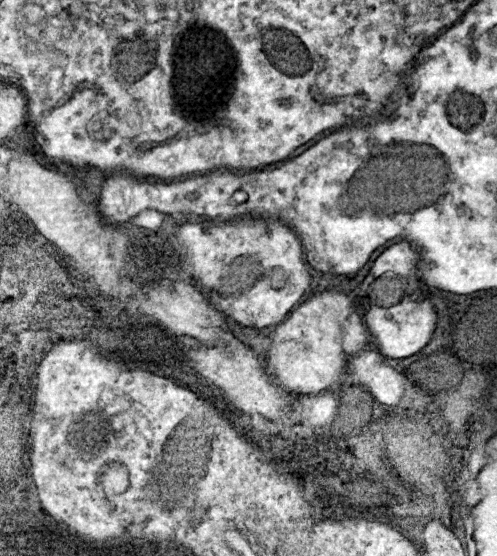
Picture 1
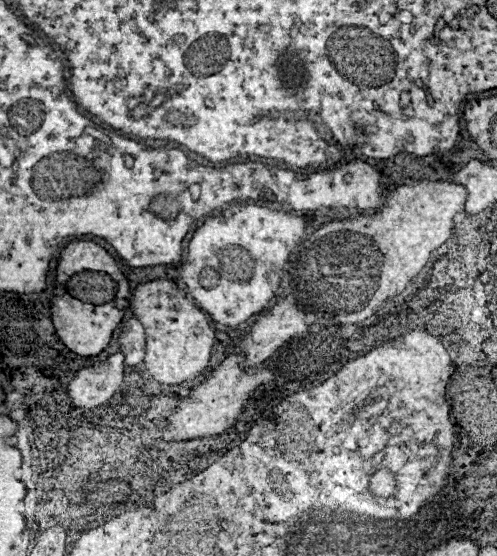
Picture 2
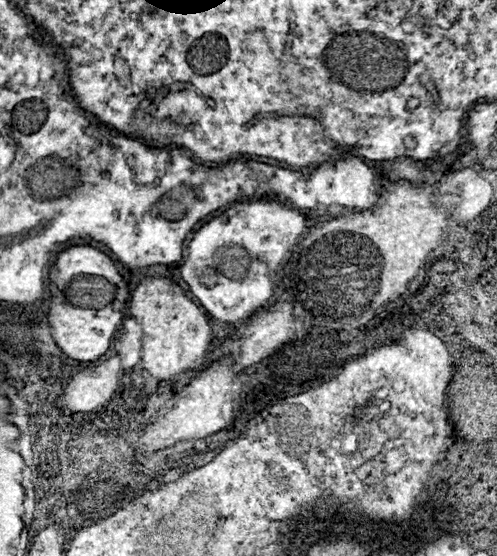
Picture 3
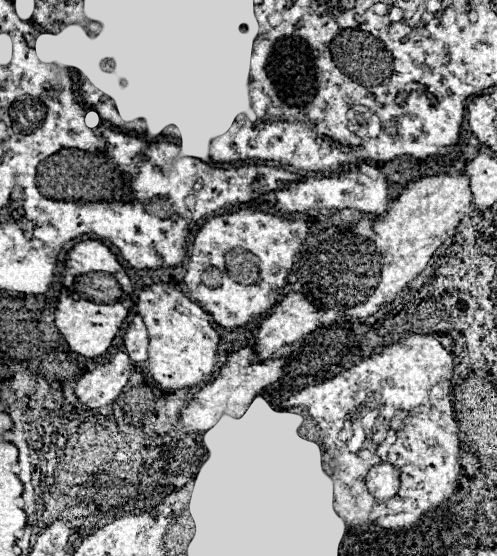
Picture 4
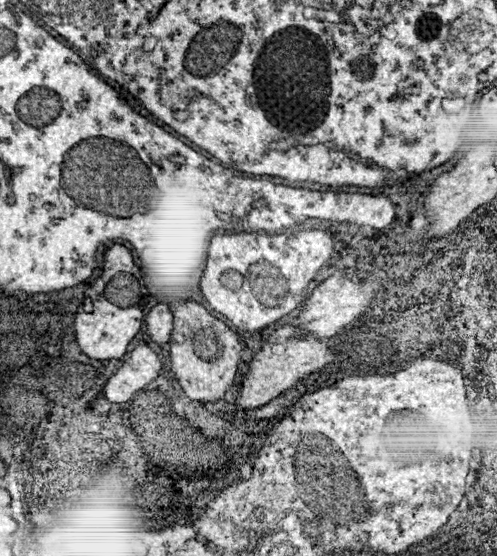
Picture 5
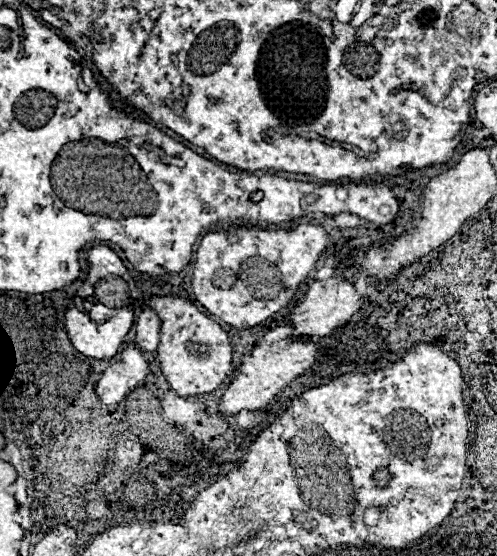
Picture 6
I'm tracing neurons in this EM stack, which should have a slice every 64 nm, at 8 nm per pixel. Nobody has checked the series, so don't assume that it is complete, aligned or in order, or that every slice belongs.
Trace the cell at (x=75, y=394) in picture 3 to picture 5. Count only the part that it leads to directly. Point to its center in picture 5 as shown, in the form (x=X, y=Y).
(x=144, y=366)

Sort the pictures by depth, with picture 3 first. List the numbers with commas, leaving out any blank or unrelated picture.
3, 2, 4, 1, 6, 5

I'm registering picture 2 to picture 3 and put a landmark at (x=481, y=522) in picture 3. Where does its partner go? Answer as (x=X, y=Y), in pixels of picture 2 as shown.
(x=490, y=516)

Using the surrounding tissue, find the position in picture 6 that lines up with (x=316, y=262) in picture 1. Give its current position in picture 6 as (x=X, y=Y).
(x=180, y=262)

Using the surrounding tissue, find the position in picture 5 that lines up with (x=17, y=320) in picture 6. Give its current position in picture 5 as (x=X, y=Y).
(x=21, y=322)

